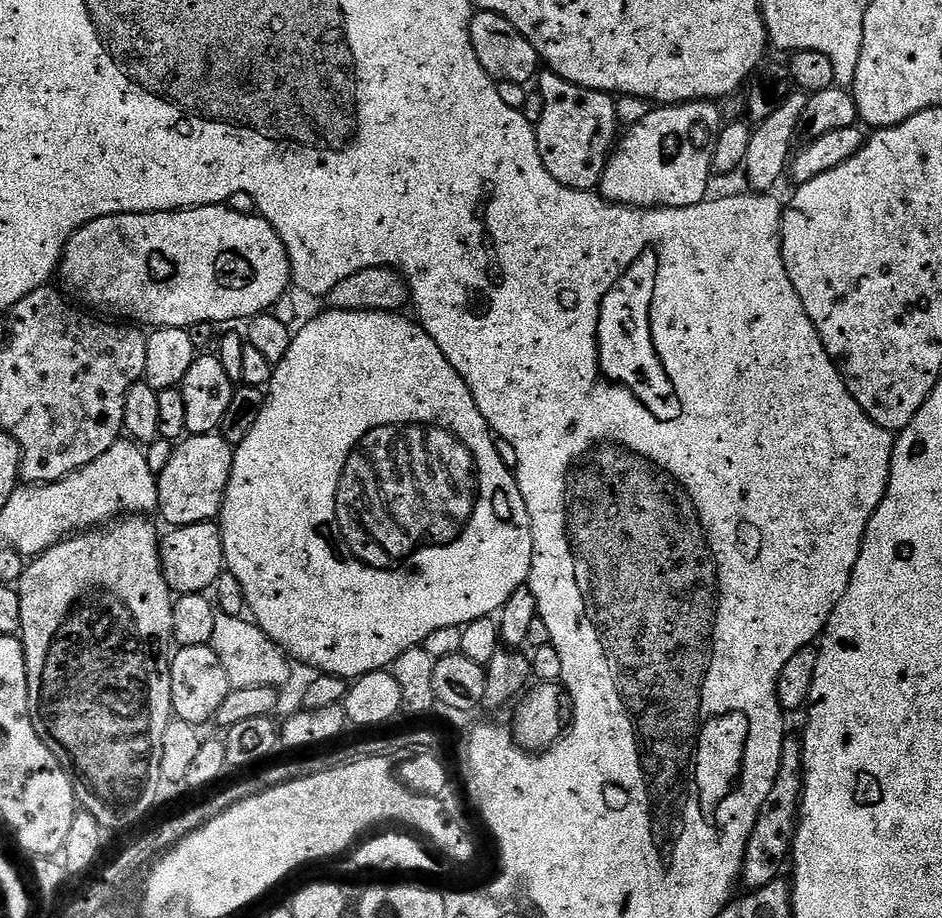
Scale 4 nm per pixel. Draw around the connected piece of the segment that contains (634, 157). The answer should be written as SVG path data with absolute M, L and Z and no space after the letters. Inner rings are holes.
M692 100L688 104L669 104L667 106L653 107L640 122L627 129L628 137L625 140L623 137L615 145L612 155L608 157L604 173L600 179L599 195L603 196L605 200L609 200L612 204L625 204L631 208L685 208L686 206L700 204L709 195L708 179L714 176L712 155L716 145L716 136L720 132L721 127L720 109L710 100Z

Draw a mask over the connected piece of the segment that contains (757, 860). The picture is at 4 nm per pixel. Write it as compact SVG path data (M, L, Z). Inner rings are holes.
M785 739L782 746L782 758L778 766L778 774L774 778L774 786L770 786L770 794L766 794L766 802L762 802L762 810L758 810L758 818L754 822L754 830L746 842L746 854L742 862L739 883L745 884L748 892L756 892L762 886L770 886L770 882L781 879L783 870L789 863L792 854L792 843L796 837L796 823L800 820L800 799L804 797L804 754L799 739Z

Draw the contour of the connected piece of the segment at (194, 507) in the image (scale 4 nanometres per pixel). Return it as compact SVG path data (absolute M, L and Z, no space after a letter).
M219 434L210 436L188 436L173 447L172 457L166 468L160 472L158 486L158 516L172 528L185 528L191 524L201 524L207 520L215 521L224 505L226 486L230 482L233 445L228 444Z

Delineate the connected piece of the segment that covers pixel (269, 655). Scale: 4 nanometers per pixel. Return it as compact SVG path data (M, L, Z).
M217 615L210 645L226 666L228 681L233 688L246 686L270 686L283 689L291 674L293 665L283 648L279 648L251 619L239 620L236 616Z

